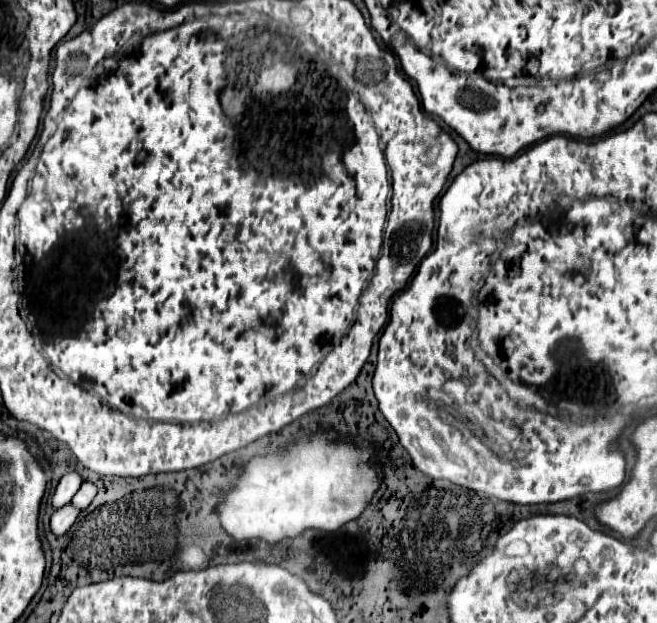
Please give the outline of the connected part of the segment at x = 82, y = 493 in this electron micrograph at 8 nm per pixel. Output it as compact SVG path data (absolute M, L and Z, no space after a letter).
M86 480L86 482L82 482L80 490L78 490L78 492L76 492L76 496L72 498L72 504L74 504L76 508L84 510L84 508L88 508L88 506L90 506L90 502L92 502L92 500L94 500L94 496L96 496L96 492L98 492L96 484L94 484L94 482L90 482L90 480Z

